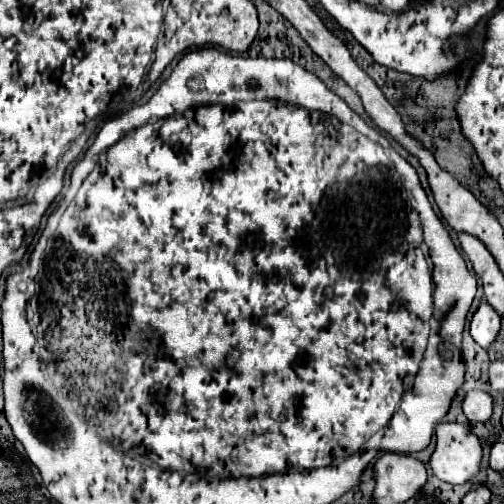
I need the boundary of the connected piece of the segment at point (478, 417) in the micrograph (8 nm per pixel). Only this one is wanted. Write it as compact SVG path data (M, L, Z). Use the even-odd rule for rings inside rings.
M469 391L463 401L463 413L469 421L485 423L491 417L491 395L485 391Z

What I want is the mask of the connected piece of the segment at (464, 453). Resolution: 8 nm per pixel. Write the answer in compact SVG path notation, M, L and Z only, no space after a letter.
M439 423L437 447L431 455L433 473L447 483L467 483L473 479L483 461L483 447L469 425Z

